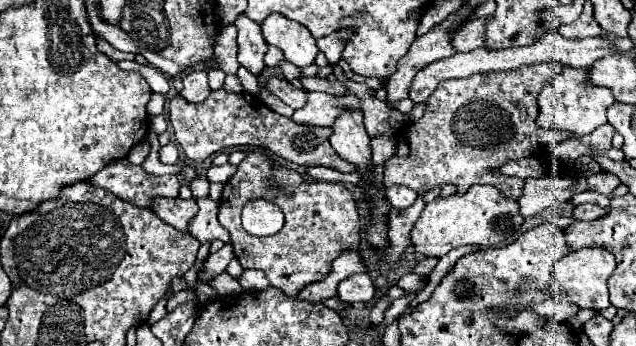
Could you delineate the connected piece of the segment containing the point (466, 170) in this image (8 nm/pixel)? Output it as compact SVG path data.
M543 62L509 72L487 72L443 80L443 84L437 86L437 90L445 90L439 100L431 106L427 100L423 118L409 124L399 134L397 154L385 162L385 188L403 184L417 192L427 192L437 184L455 184L459 192L467 192L473 184L493 184L505 196L517 200L521 196L523 178L491 174L487 170L497 168L507 160L519 160L533 154L543 155L545 162L547 146L561 144L569 138L567 132L543 130L535 124L539 114L537 94L545 82L559 76L559 72L563 72L561 64Z

